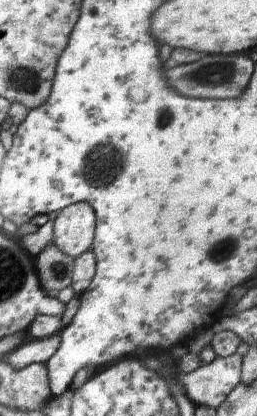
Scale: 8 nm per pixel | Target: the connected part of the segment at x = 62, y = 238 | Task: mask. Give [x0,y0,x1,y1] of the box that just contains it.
[53,202,96,258]

